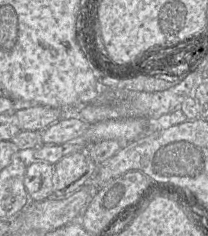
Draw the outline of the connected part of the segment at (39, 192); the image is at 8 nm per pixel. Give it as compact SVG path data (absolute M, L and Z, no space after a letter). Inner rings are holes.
M29 158L24 186L30 202L43 201L54 196L53 173L54 165Z

